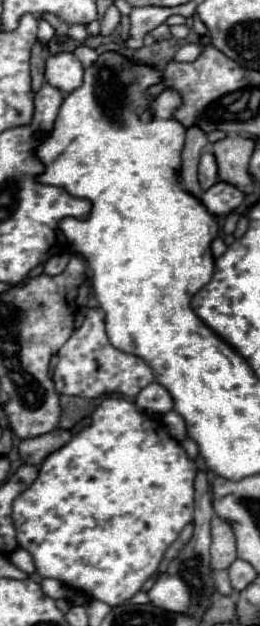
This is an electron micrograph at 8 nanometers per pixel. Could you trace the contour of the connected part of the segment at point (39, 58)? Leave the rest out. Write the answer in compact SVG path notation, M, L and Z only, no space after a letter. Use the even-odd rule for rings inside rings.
M35 43L33 51L31 51L31 89L33 89L33 93L37 93L41 89L41 85L45 83L43 71L45 71L47 57L49 57L49 53L47 53L45 45Z

